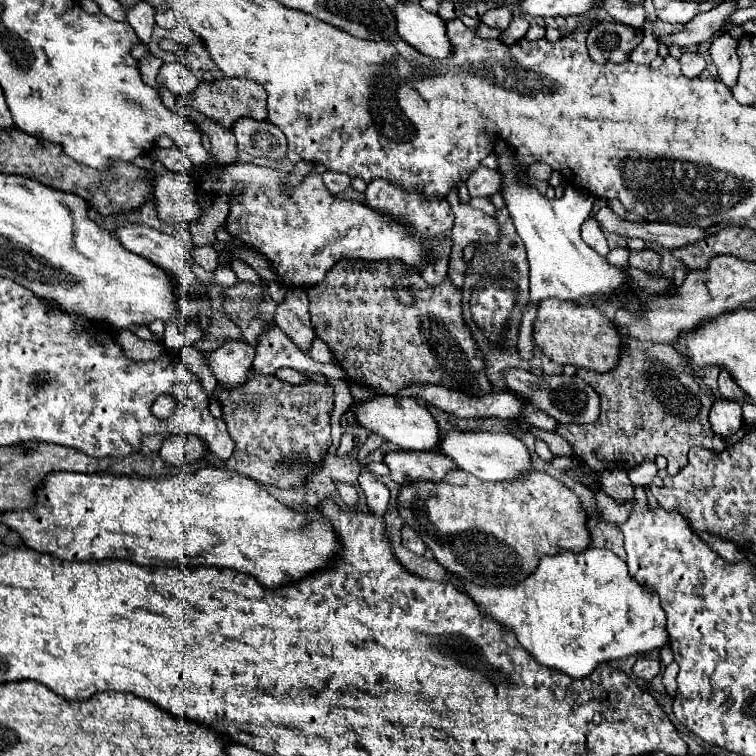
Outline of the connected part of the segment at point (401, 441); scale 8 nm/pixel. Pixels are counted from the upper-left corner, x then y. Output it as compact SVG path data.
M375 396L367 402L355 402L353 412L359 420L359 424L371 432L377 432L387 438L387 442L393 442L401 450L431 450L437 452L441 444L441 430L437 420L429 414L427 406L417 398L397 398L397 396Z

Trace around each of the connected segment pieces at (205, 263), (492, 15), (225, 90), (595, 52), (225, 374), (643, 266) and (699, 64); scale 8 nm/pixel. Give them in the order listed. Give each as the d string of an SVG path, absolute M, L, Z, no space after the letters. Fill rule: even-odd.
M209 244L207 246L193 246L189 254L203 270L217 268L217 252L213 246L209 246Z
M493 8L493 10L485 12L485 16L481 18L481 22L487 24L487 26L493 26L493 28L501 28L501 30L505 30L505 28L509 26L511 18L513 18L511 8Z
M219 78L213 84L199 84L197 92L189 94L189 106L203 112L207 118L219 122L225 128L231 128L241 116L265 120L267 118L265 100L267 100L267 92L259 84L247 78Z
M619 22L597 24L589 30L587 48L597 64L627 62L631 50L641 42L643 32Z
M229 340L207 356L209 366L225 388L235 388L245 382L253 362L253 346L243 340Z
M643 250L643 252L631 252L631 258L629 258L629 266L637 268L637 270L643 270L647 274L657 274L659 270L659 256L653 252L653 250Z
M683 52L683 56L679 58L679 62L681 62L681 72L687 78L699 76L705 70L705 66L707 66L705 58L699 52Z

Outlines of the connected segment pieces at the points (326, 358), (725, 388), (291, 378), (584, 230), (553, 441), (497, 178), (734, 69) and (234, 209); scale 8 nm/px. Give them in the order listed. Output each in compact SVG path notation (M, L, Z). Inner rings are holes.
M315 336L313 342L311 342L309 356L311 356L315 362L333 362L333 352L329 352L329 348L325 348L325 342L323 342L323 340L317 340L317 336Z
M721 368L721 374L719 374L719 392L727 400L745 402L745 392L741 392L741 388L733 384L733 378L729 376L729 372L725 372L725 368Z
M281 368L279 372L277 372L277 376L281 378L281 380L285 380L285 382L301 382L301 384L305 384L305 382L309 382L311 378L305 374L305 372L297 372L297 370L293 370L293 368Z
M588 218L584 222L581 226L581 236L583 236L583 240L585 240L595 252L599 252L601 256L607 256L609 246L607 246L605 234L603 234L601 226L595 222L595 218Z
M531 428L531 434L533 434L537 440L543 440L555 456L571 456L569 444L567 444L557 432L541 430L541 428Z
M481 166L473 172L473 176L469 176L467 188L469 188L471 196L489 198L493 194L501 194L503 192L503 176L499 170L491 170L491 168Z
M719 34L709 48L713 64L717 66L719 80L727 88L733 88L737 84L737 74L739 74L739 66L741 66L735 48L737 48L737 40L731 38L729 34Z
M237 162L233 166L217 166L207 172L205 180L197 184L197 188L203 188L207 192L239 192L231 204L229 204L229 216L227 216L227 232L233 238L239 238L249 248L265 254L271 262L271 266L277 272L277 278L285 288L309 288L325 278L325 272L341 260L341 258L359 258L359 260L403 260L409 266L421 268L425 262L423 256L423 240L409 236L407 228L401 224L393 224L385 216L377 214L375 210L367 208L361 202L351 200L339 200L335 198L323 184L321 174L311 172L299 186L293 188L281 188L281 180L285 178L283 172L273 168L261 168L255 164L243 164Z

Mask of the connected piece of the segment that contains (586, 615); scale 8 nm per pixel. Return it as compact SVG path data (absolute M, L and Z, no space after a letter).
M587 548L581 554L563 550L555 556L545 556L541 558L539 568L517 586L483 588L471 582L463 582L463 586L465 592L477 602L481 612L501 622L509 632L513 632L521 642L521 646L539 664L565 672L571 678L589 676L597 668L597 664L605 660L619 660L635 654L647 654L651 650L663 648L669 642L669 634L665 628L667 618L657 600L657 592L653 592L653 588L645 588L643 584L631 580L627 572L627 564L611 550Z

